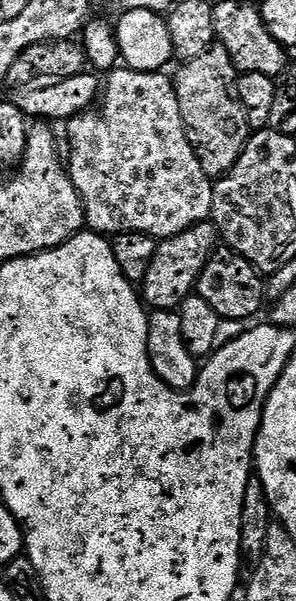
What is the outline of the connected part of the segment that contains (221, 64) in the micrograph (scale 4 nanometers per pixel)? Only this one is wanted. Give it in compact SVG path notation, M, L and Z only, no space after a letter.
M213 44L209 50L202 52L202 56L194 56L194 60L183 63L179 68L181 70L174 74L174 81L188 139L196 149L202 172L215 180L238 164L238 156L250 137L246 108L242 108L242 100L238 100L238 71L230 60L230 52L219 44Z

